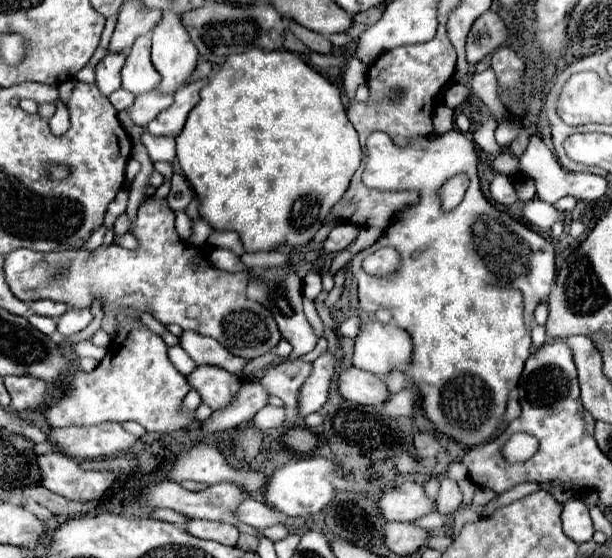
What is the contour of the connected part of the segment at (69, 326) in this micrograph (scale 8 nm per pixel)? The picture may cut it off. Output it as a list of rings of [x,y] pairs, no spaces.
[[[70,309],[58,319],[58,333],[60,335],[78,333],[86,325],[90,325],[92,319],[94,319],[94,315],[90,313],[90,309]]]

